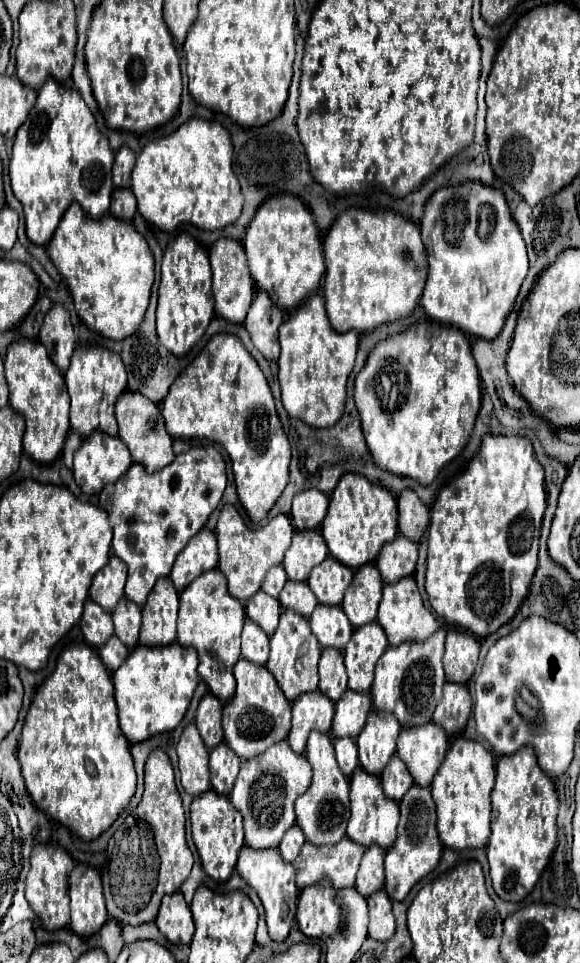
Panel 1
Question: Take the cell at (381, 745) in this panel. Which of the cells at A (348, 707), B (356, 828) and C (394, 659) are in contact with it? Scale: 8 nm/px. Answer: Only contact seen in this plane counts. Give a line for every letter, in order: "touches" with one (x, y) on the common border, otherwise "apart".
A: touches (364, 723)
B: touches (368, 772)
C: touches (391, 712)

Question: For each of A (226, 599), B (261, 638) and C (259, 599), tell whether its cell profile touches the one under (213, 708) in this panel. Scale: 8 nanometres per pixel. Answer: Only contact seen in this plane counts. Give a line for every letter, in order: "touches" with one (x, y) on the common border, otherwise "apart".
A: touches (216, 697)
B: apart
C: apart

